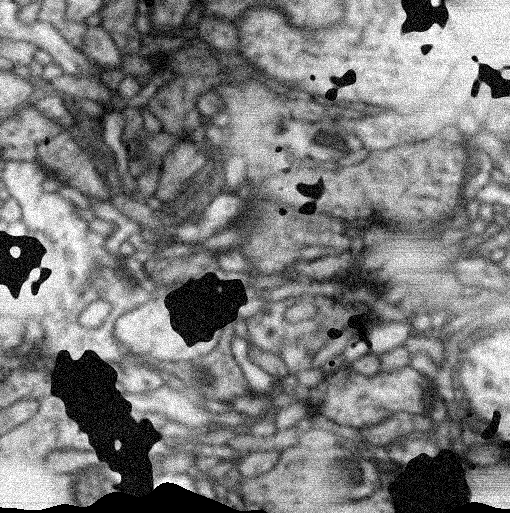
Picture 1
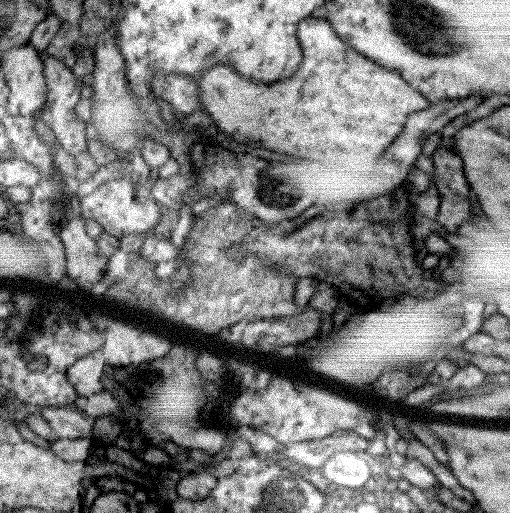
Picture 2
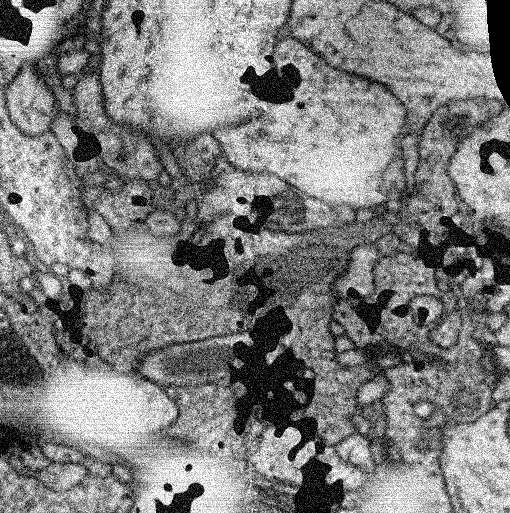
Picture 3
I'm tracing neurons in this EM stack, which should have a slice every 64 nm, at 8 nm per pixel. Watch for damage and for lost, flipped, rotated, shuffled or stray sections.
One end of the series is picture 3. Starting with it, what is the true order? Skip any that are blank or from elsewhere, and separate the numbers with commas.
3, 2, 1

